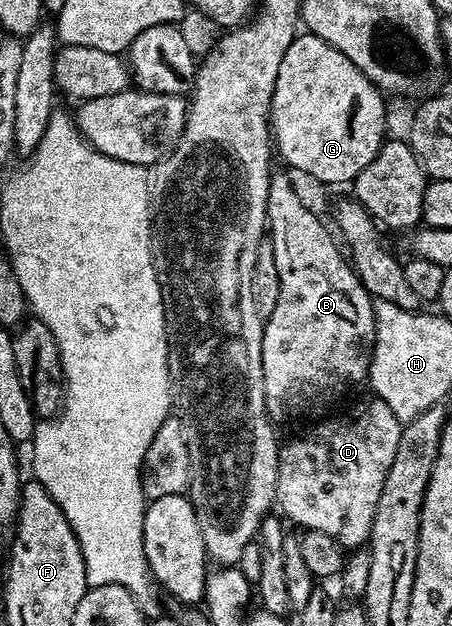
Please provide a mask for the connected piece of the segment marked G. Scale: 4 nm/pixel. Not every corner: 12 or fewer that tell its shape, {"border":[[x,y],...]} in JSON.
{"border":[[318,36],[286,48],[274,150],[351,183],[386,141],[381,91]]}

